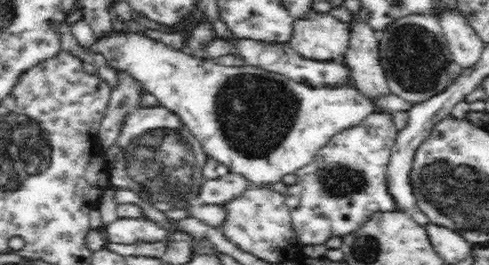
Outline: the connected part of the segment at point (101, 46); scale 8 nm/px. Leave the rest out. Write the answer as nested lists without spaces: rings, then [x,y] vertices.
[[[114,32],[107,39],[94,42],[89,50],[103,54],[108,66],[126,70],[137,78],[148,93],[156,96],[160,105],[180,117],[185,130],[188,130],[196,143],[200,143],[206,158],[221,162],[228,167],[230,173],[244,177],[254,186],[277,187],[286,174],[294,174],[310,164],[332,136],[360,124],[376,111],[372,101],[358,94],[354,86],[312,88],[311,85],[292,80],[283,74],[253,65],[221,66],[214,59],[172,49],[140,32]]]

